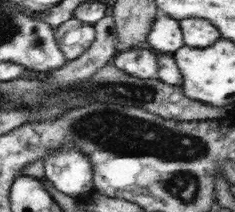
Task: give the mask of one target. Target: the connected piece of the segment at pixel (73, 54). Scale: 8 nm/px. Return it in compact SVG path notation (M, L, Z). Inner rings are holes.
M75 17L58 25L55 30L56 41L69 60L81 57L96 40L95 25L79 21Z

